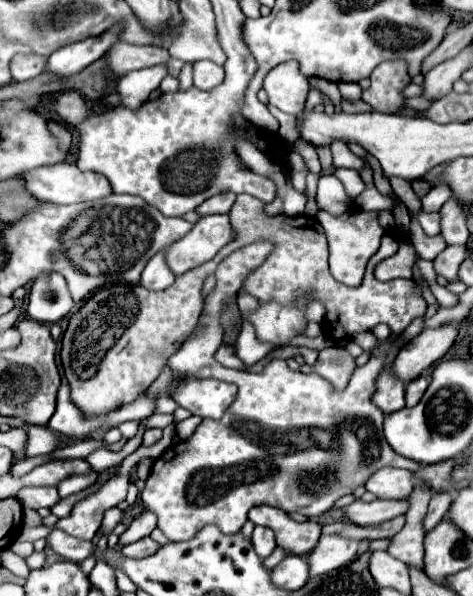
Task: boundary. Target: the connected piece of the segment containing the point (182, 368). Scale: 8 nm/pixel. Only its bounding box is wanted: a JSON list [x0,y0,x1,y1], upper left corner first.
[47,242,420,542]

